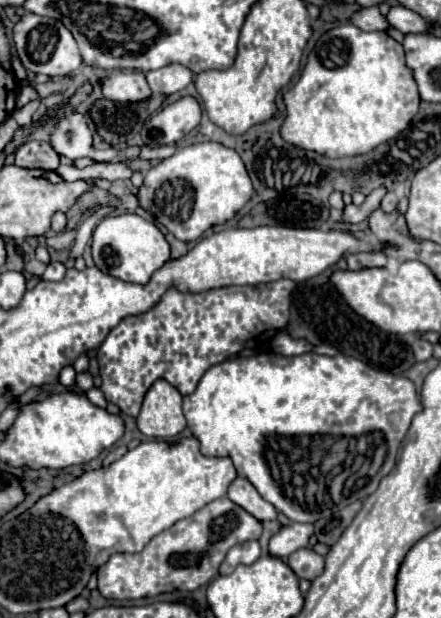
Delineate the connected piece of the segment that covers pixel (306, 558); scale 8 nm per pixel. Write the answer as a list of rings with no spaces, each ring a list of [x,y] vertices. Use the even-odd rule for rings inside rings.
[[[300,548],[298,552],[288,556],[288,566],[294,570],[298,578],[314,580],[324,568],[324,558],[312,552],[310,548]]]

